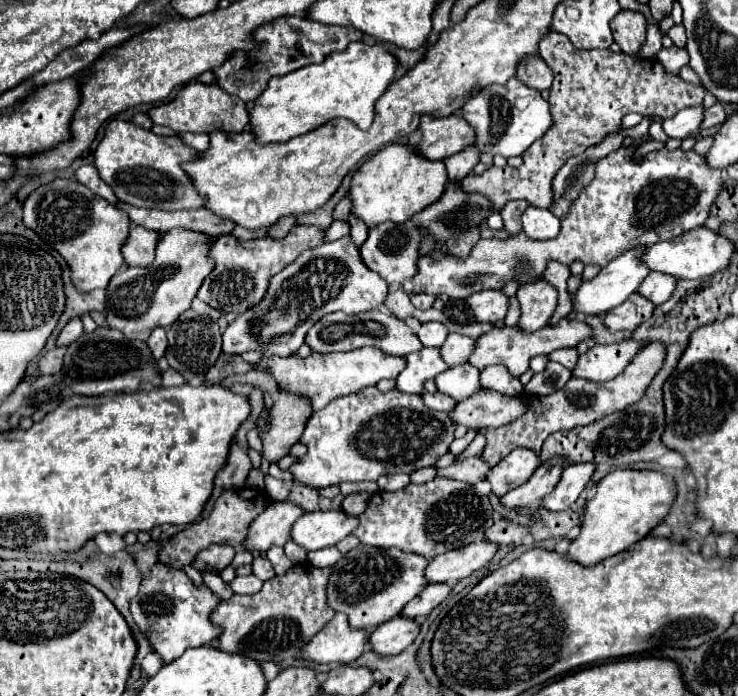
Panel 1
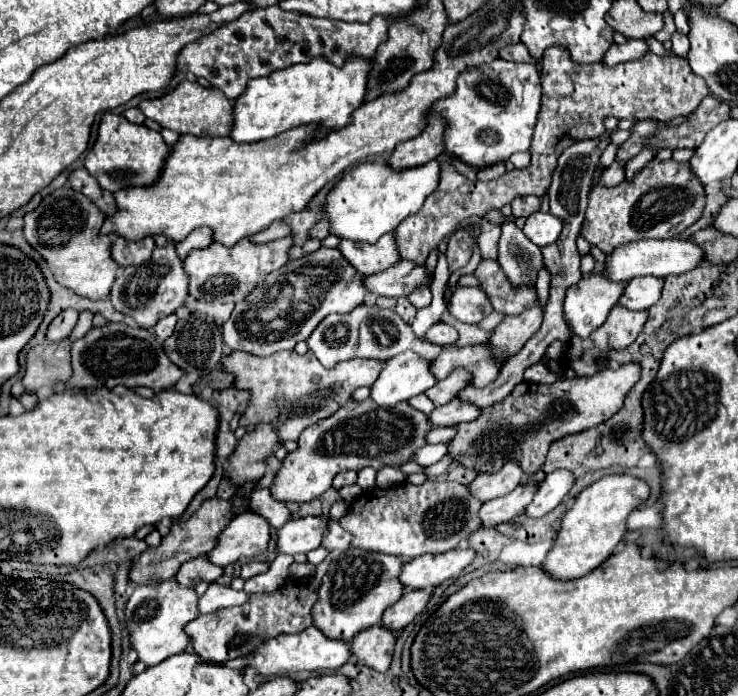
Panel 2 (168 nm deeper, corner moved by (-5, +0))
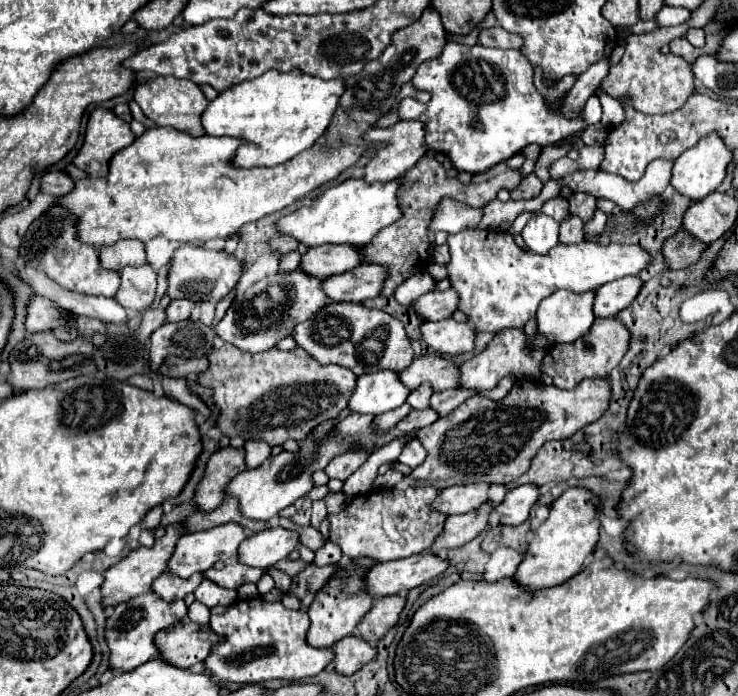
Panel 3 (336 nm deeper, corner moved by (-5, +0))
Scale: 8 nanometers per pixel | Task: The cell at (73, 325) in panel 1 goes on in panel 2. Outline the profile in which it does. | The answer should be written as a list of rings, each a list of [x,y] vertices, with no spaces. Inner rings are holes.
[[[74,308],[64,310],[64,312],[62,312],[60,316],[56,316],[56,318],[54,318],[54,322],[50,324],[46,338],[48,338],[50,342],[66,340],[66,338],[72,334],[72,330],[74,330],[74,326],[76,326],[76,322],[78,322],[78,310],[74,310]]]

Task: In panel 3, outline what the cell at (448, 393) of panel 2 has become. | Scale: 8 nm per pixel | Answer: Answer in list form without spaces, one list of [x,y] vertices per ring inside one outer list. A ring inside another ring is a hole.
[[[422,384],[422,386],[418,386],[416,390],[410,392],[410,396],[406,398],[406,404],[410,404],[410,406],[416,408],[416,410],[424,410],[424,408],[428,408],[430,396],[432,396],[430,386],[428,386],[428,384]]]

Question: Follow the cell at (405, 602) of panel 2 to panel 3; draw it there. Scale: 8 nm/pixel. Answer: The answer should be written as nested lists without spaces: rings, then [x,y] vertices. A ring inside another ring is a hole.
[[[384,596],[376,598],[370,612],[360,620],[356,626],[356,634],[364,638],[368,644],[376,646],[376,640],[380,640],[396,622],[404,608],[406,598],[404,596]]]

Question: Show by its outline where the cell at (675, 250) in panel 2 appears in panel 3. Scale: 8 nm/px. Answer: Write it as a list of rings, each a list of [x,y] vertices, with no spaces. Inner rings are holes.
[[[492,228],[452,234],[446,244],[450,248],[446,270],[450,286],[458,292],[458,310],[472,320],[478,332],[492,334],[506,328],[524,328],[534,318],[538,304],[560,288],[576,294],[596,290],[610,280],[638,274],[650,262],[642,248],[612,242],[558,244],[542,256],[522,250],[508,232]]]

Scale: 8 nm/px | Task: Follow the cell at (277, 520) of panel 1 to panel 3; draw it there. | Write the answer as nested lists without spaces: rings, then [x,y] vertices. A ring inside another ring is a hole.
[[[228,522],[204,532],[194,532],[194,534],[184,534],[178,538],[176,550],[170,558],[170,564],[166,568],[166,572],[170,574],[178,574],[180,578],[188,578],[194,572],[204,572],[208,568],[212,568],[216,562],[234,562],[238,558],[238,546],[242,540],[246,540],[248,534],[242,530],[240,524]]]

